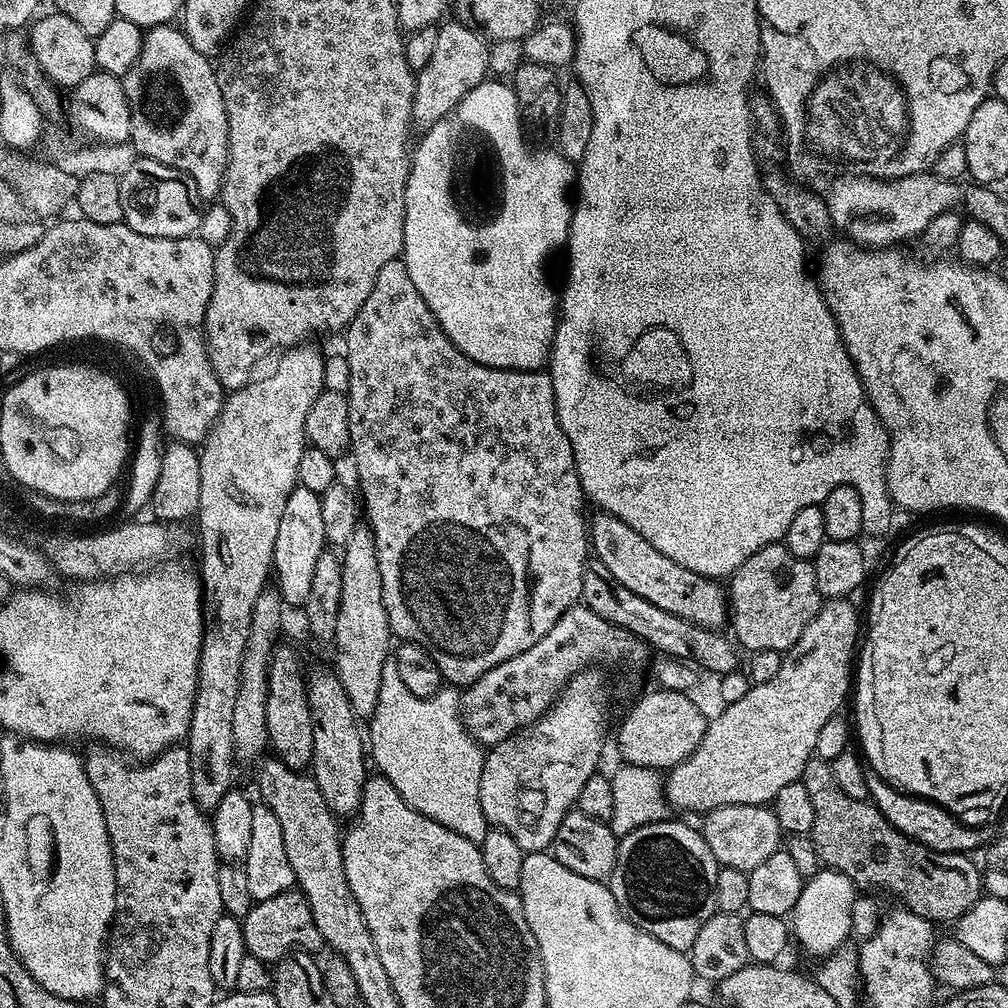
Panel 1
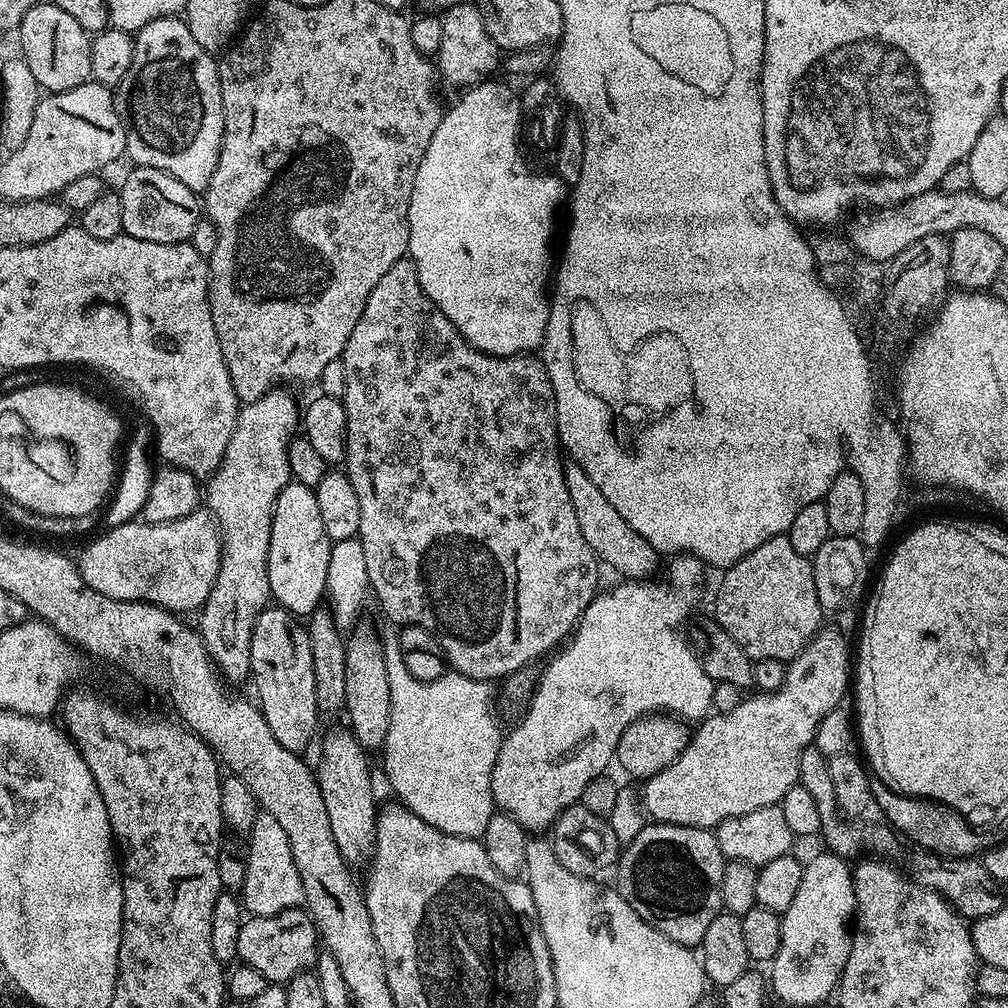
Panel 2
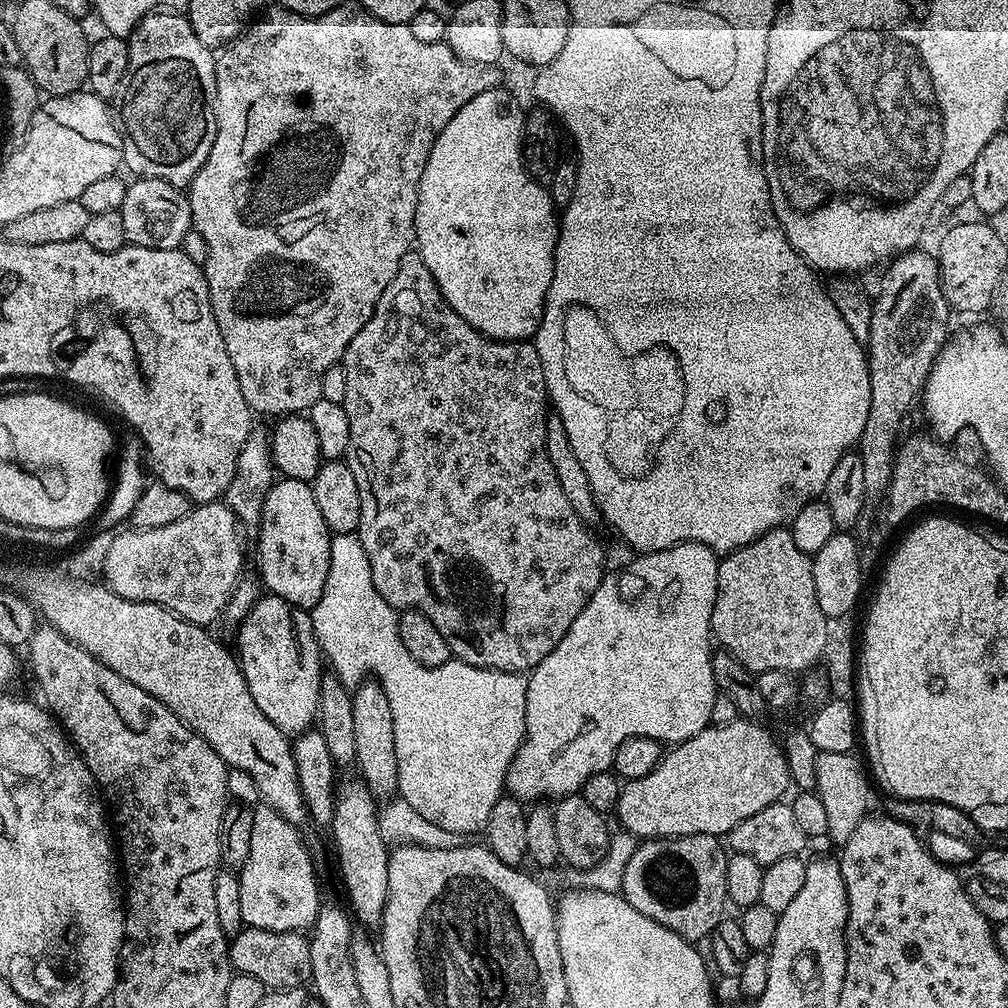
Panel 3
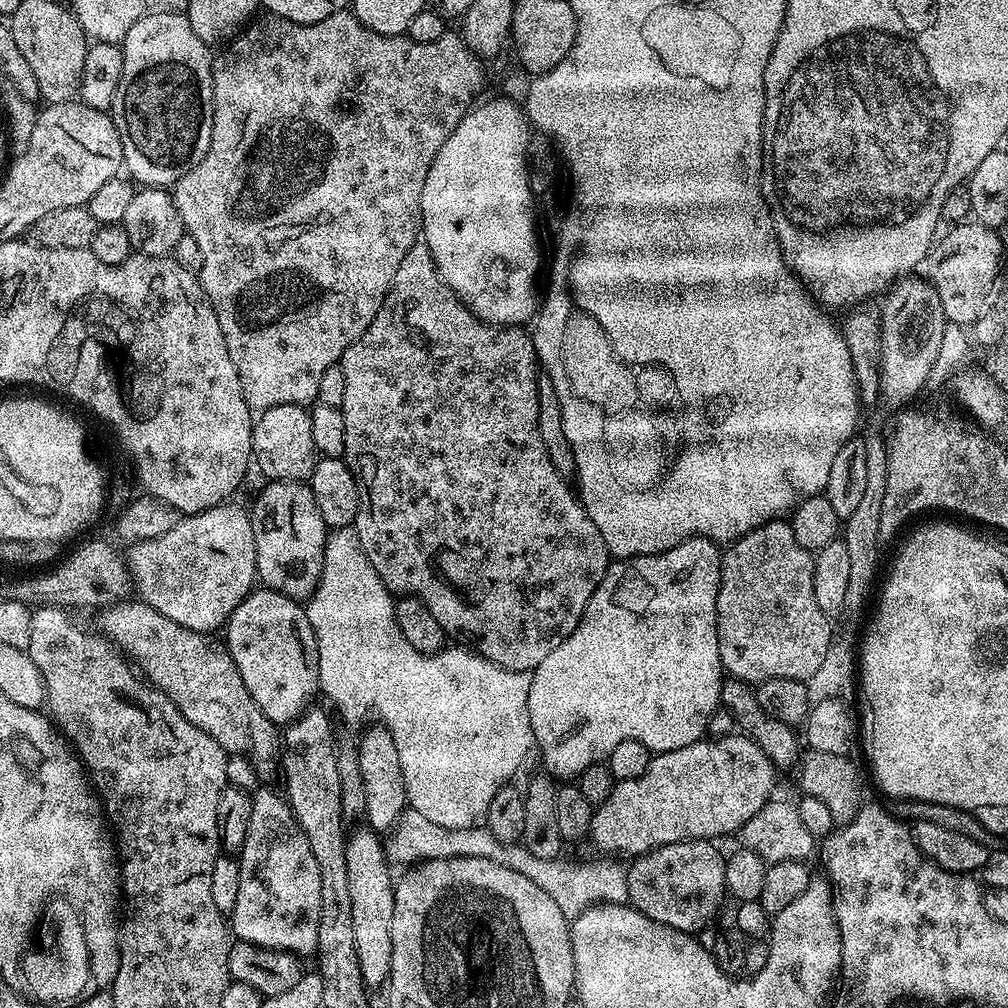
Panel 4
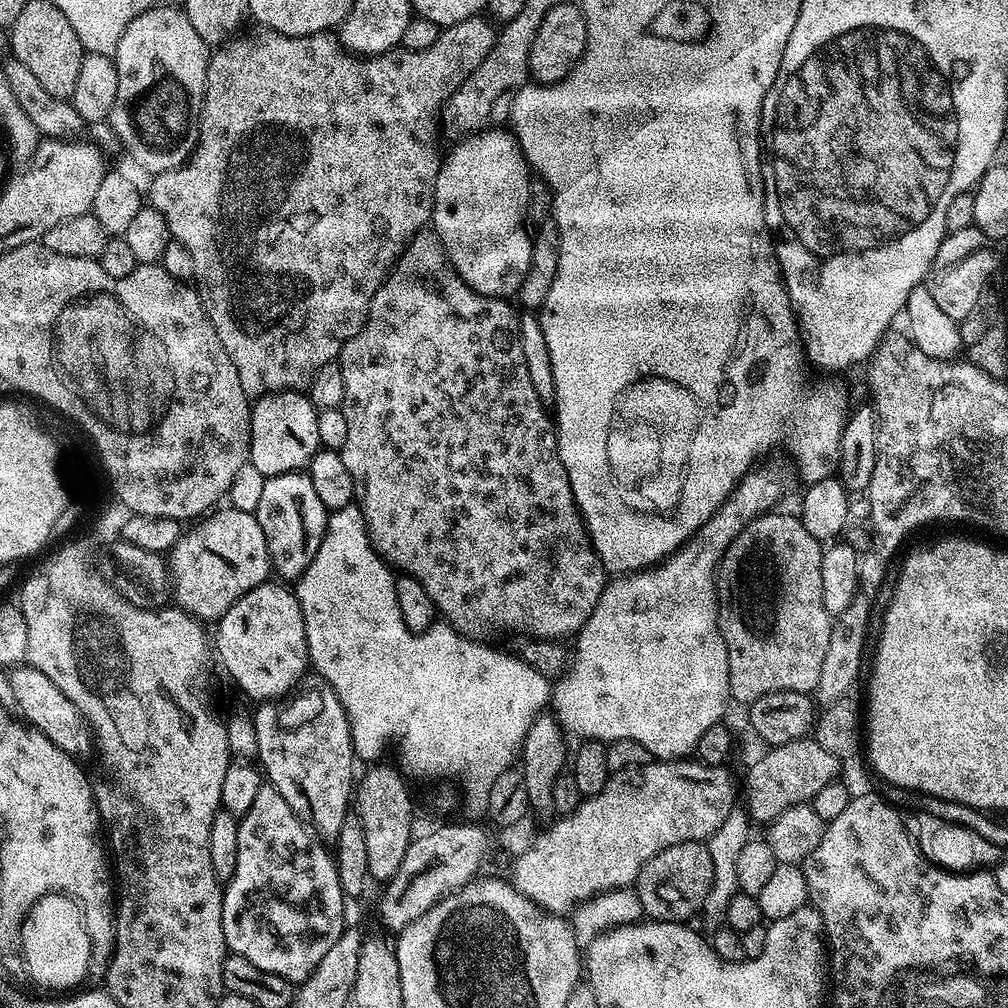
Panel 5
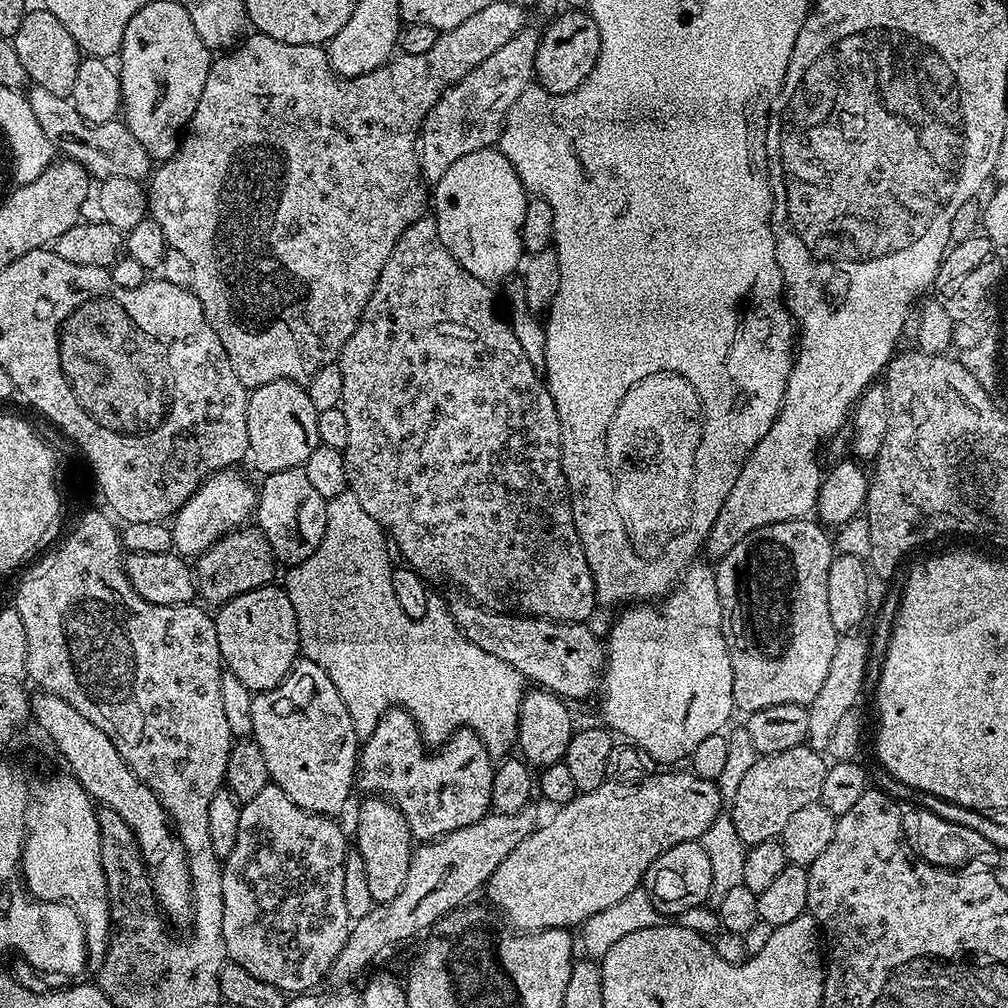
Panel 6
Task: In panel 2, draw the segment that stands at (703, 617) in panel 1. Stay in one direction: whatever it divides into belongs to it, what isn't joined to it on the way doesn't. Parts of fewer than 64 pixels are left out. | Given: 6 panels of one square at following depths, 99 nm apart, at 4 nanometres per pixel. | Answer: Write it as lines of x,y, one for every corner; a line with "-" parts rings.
565,463
564,477
566,488
570,490
570,498
574,502
574,515
578,517
582,538
586,538
597,561
604,563
605,560
614,571
621,572
621,577
630,580
649,579
655,573
652,571
655,570
656,559
658,559
656,549
650,546
650,542
646,542
646,538
642,538
642,534
635,532
624,521
622,514
618,514
618,510
614,510
610,502
606,502
606,494
602,494
602,490
594,486
590,474
586,474
586,470
582,470
580,464

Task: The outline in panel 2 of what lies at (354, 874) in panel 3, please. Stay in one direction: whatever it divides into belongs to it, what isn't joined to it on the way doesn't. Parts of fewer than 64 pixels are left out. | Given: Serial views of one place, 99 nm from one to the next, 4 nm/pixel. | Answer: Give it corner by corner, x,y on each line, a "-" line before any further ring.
347,727
336,728
320,748
320,765
315,765
316,782
326,802
326,815
330,817
330,831
342,858
350,866
363,865
376,845
376,818
378,804
372,801
372,772
368,769
368,756

